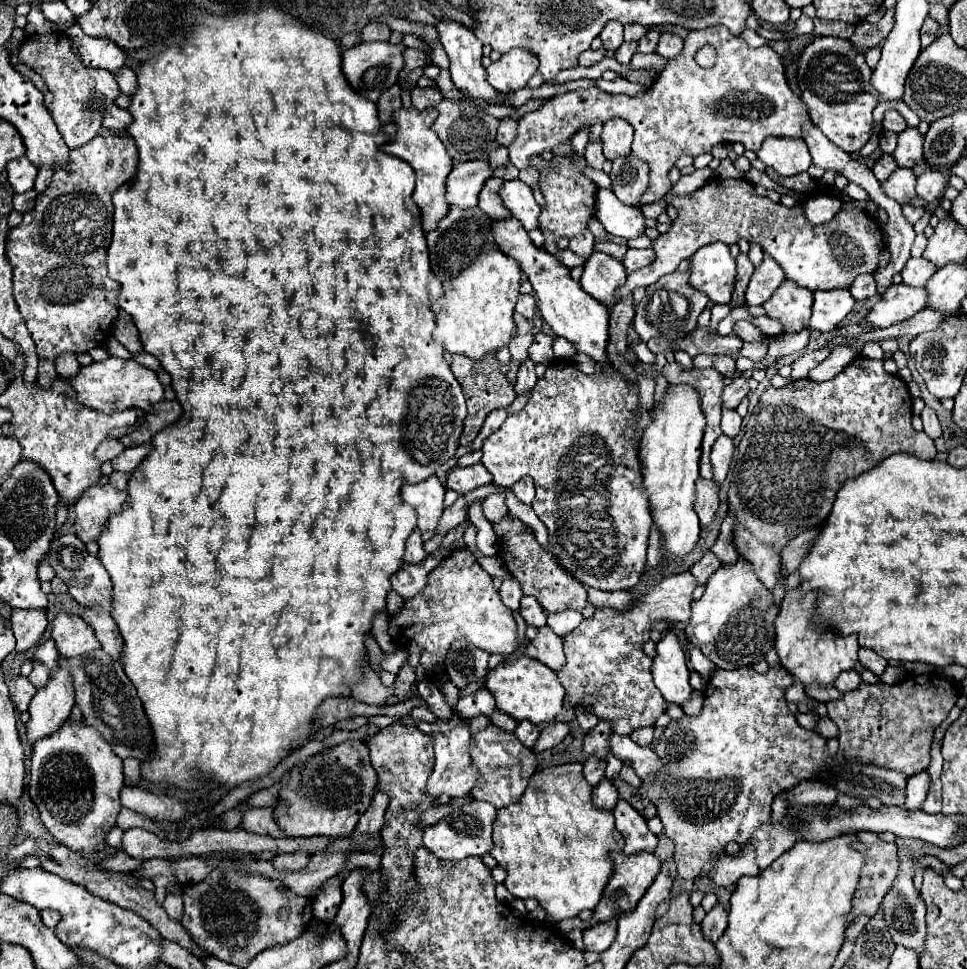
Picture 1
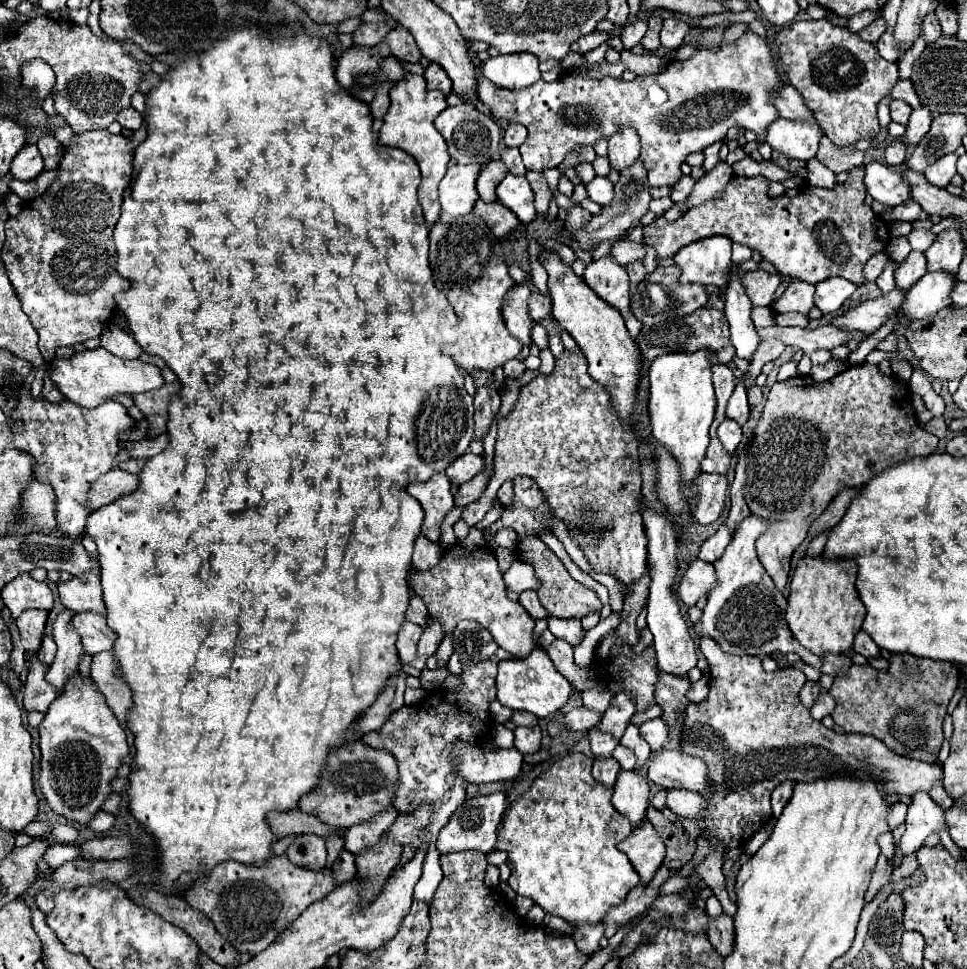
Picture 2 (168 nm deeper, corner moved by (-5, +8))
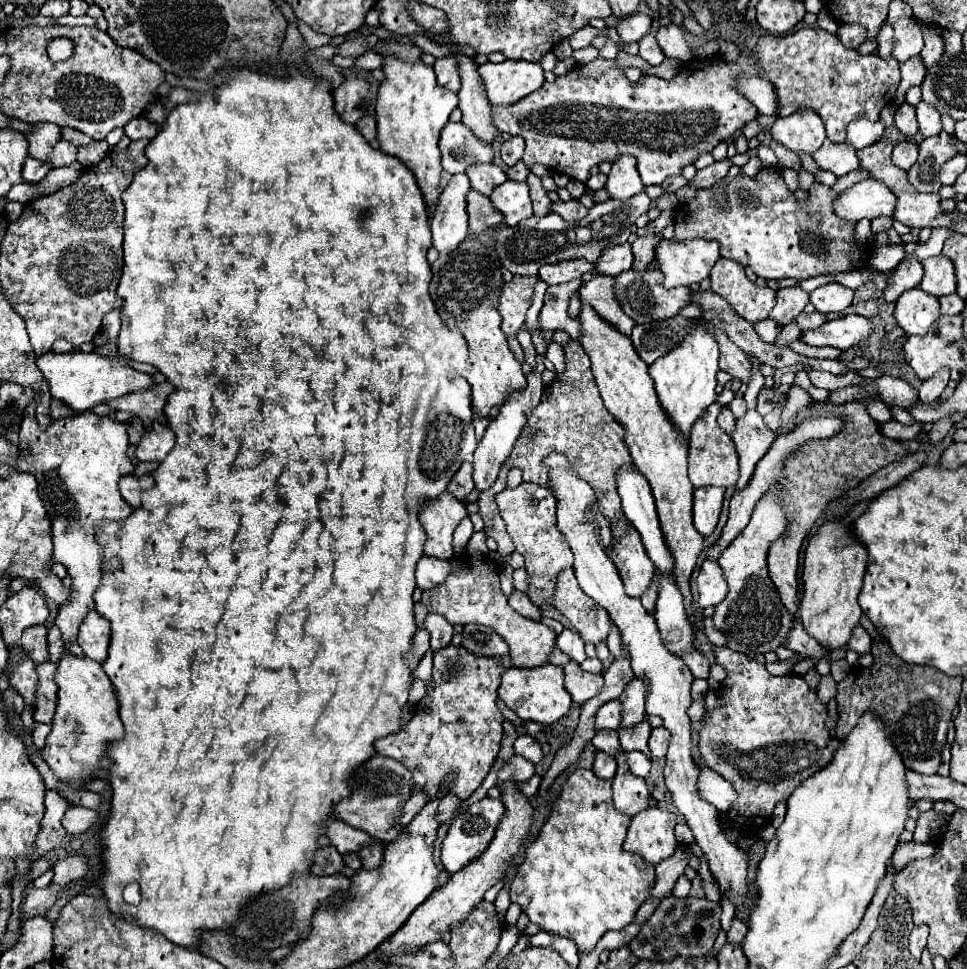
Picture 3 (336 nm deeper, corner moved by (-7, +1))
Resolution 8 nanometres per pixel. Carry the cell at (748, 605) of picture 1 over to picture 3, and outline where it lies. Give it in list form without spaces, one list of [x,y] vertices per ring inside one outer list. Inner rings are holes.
[[[776,485],[774,489],[762,495],[762,499],[754,507],[748,527],[732,541],[730,547],[726,547],[726,551],[718,559],[730,591],[726,599],[720,605],[716,605],[716,613],[712,619],[716,627],[722,633],[726,633],[728,647],[750,657],[756,653],[776,651],[776,647],[784,643],[788,631],[794,625],[794,619],[782,605],[778,591],[772,579],[768,577],[768,567],[766,567],[768,547],[786,531],[788,525],[780,493],[782,487]]]

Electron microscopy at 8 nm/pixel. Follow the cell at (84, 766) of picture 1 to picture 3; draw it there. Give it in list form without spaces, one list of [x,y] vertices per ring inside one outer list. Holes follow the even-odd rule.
[[[64,651],[60,657],[54,681],[58,685],[58,707],[42,757],[62,781],[74,789],[84,789],[84,779],[94,777],[92,771],[100,767],[108,743],[124,737],[124,725],[118,717],[118,699],[100,663],[90,657],[76,657],[70,651]]]

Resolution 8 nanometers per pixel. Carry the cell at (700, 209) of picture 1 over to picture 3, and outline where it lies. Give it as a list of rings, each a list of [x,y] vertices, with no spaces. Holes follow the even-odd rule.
[[[760,169],[756,177],[740,173],[726,187],[728,207],[722,207],[710,189],[698,189],[694,199],[686,201],[682,207],[678,205],[674,211],[674,239],[716,239],[722,257],[750,267],[764,279],[810,279],[826,273],[852,271],[866,263],[868,253],[854,243],[854,223],[840,221],[834,213],[832,201],[850,185],[868,179],[866,175],[866,171],[850,171],[848,175],[838,177],[832,187],[814,183],[810,187],[810,199],[796,201],[778,169]],[[742,189],[748,189],[758,203],[746,207],[738,197],[738,191]]]

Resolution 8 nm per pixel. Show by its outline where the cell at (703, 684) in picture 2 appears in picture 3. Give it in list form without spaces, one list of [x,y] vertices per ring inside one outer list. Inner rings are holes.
[[[694,701],[694,703],[690,705],[690,709],[688,709],[690,721],[696,725],[696,723],[700,723],[700,721],[704,719],[704,715],[706,715],[706,711],[704,711],[704,701]]]

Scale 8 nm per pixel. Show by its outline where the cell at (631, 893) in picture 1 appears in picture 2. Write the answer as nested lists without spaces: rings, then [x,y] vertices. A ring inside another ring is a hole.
[[[650,822],[642,824],[640,828],[634,828],[632,834],[618,844],[618,848],[632,862],[634,870],[640,876],[640,884],[648,884],[652,880],[666,856],[664,842]]]

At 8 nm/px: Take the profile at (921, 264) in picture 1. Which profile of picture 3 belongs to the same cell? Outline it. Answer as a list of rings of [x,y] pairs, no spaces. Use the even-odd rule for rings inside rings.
[[[916,257],[904,259],[888,277],[888,285],[882,291],[882,297],[886,301],[896,301],[900,297],[900,293],[918,287],[920,279],[922,279],[924,271],[922,271],[922,263]]]

